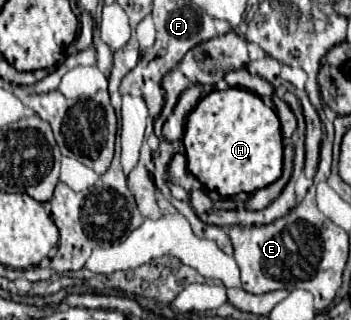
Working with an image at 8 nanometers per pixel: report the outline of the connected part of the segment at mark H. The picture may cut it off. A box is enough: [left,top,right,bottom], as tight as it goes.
[184,87,282,197]

